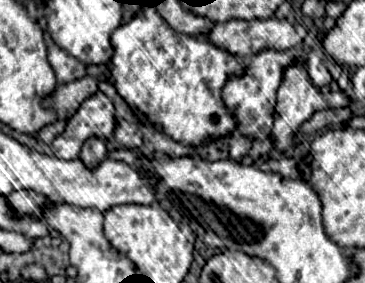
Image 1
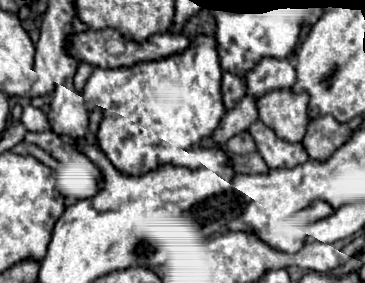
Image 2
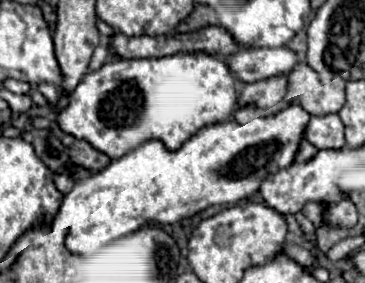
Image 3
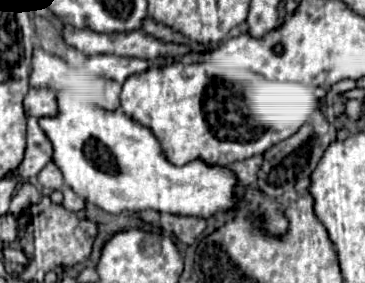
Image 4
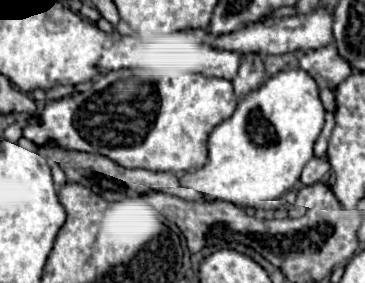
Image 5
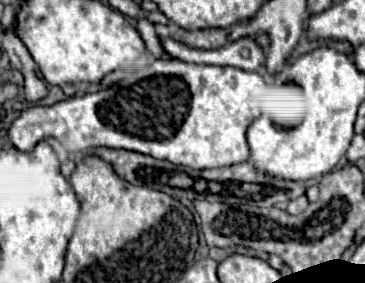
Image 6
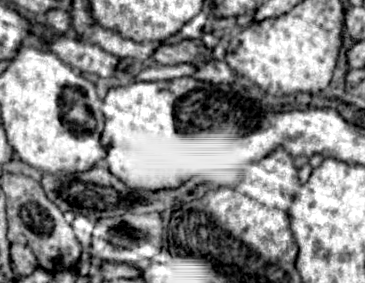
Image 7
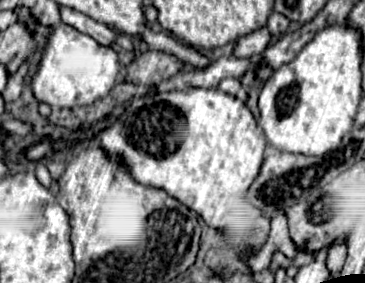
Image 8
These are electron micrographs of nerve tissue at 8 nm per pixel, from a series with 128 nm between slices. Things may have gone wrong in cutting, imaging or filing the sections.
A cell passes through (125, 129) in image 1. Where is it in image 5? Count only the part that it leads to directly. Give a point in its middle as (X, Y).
(326, 67)

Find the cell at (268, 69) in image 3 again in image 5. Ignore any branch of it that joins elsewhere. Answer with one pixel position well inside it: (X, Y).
(40, 44)

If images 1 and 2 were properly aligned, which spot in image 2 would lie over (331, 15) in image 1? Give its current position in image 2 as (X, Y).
(12, 22)

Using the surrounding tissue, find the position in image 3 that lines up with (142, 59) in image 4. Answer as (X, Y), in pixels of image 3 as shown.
(210, 57)

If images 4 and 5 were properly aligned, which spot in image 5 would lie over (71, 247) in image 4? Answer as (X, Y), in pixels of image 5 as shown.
(302, 248)

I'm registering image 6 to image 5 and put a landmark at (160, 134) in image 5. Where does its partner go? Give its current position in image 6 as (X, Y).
(189, 124)

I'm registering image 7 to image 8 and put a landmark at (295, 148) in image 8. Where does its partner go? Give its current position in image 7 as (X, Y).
(61, 151)

